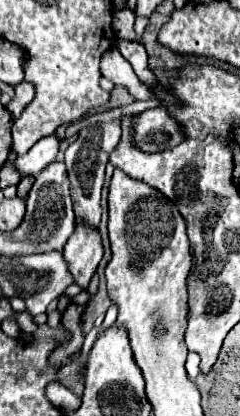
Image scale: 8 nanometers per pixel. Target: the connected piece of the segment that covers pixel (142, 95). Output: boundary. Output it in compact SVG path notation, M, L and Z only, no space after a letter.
M110 48L110 50L102 56L100 70L102 70L102 76L104 76L104 78L116 82L118 86L124 86L134 100L152 100L152 98L156 98L152 86L144 84L144 82L136 76L136 72L132 70L130 62L118 52L118 48Z

